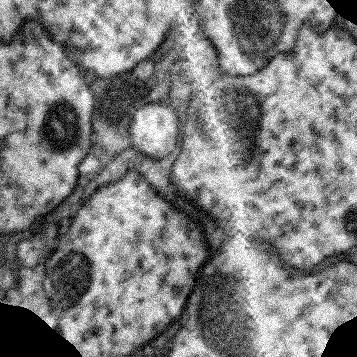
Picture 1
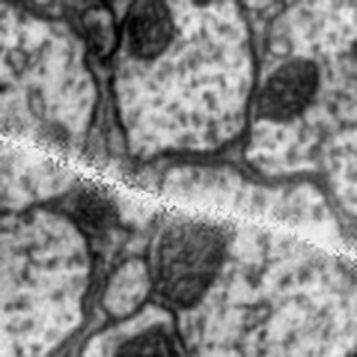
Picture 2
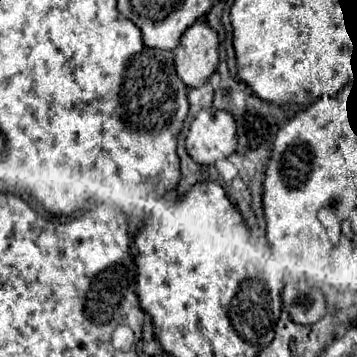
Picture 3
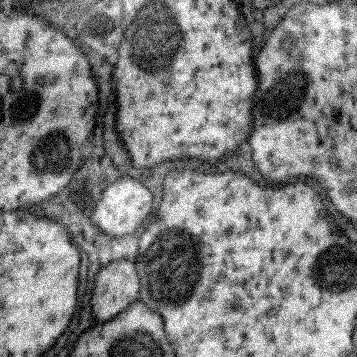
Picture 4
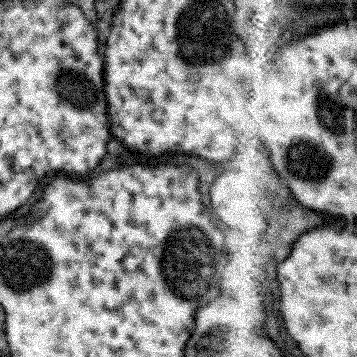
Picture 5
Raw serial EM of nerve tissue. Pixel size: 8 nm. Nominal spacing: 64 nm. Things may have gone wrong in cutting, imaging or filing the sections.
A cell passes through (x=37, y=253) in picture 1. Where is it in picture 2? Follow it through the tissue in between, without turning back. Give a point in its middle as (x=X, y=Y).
(x=100, y=21)

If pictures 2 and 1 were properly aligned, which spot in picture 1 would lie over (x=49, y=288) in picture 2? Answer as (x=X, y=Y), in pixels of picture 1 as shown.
(x=132, y=3)

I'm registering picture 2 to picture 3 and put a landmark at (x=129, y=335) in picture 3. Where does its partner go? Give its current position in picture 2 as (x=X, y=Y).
(x=273, y=46)

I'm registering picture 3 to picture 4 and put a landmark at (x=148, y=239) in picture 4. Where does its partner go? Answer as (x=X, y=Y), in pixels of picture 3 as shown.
(x=181, y=110)

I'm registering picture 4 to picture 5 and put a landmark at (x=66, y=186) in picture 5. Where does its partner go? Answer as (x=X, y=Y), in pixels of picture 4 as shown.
(x=291, y=193)

